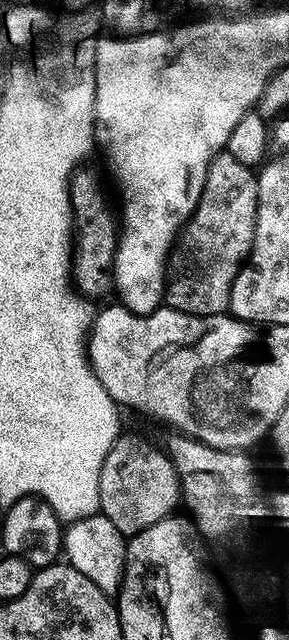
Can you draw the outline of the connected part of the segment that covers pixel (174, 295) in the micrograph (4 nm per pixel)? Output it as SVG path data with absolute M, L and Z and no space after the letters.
M226 151L210 163L198 207L169 256L169 277L165 282L165 304L195 317L216 317L229 308L230 291L240 268L252 252L256 208L257 174Z

